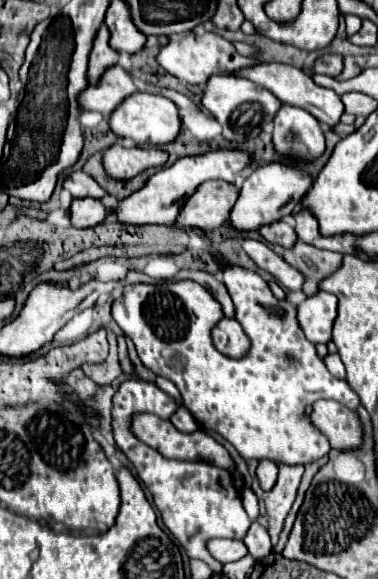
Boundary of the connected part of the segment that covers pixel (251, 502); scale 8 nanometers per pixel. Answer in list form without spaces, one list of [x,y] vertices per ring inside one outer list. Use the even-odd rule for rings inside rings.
[[[246,487],[242,491],[242,503],[244,503],[244,509],[246,509],[248,517],[252,521],[256,521],[256,517],[258,517],[258,497],[256,497],[256,493],[250,487]]]

